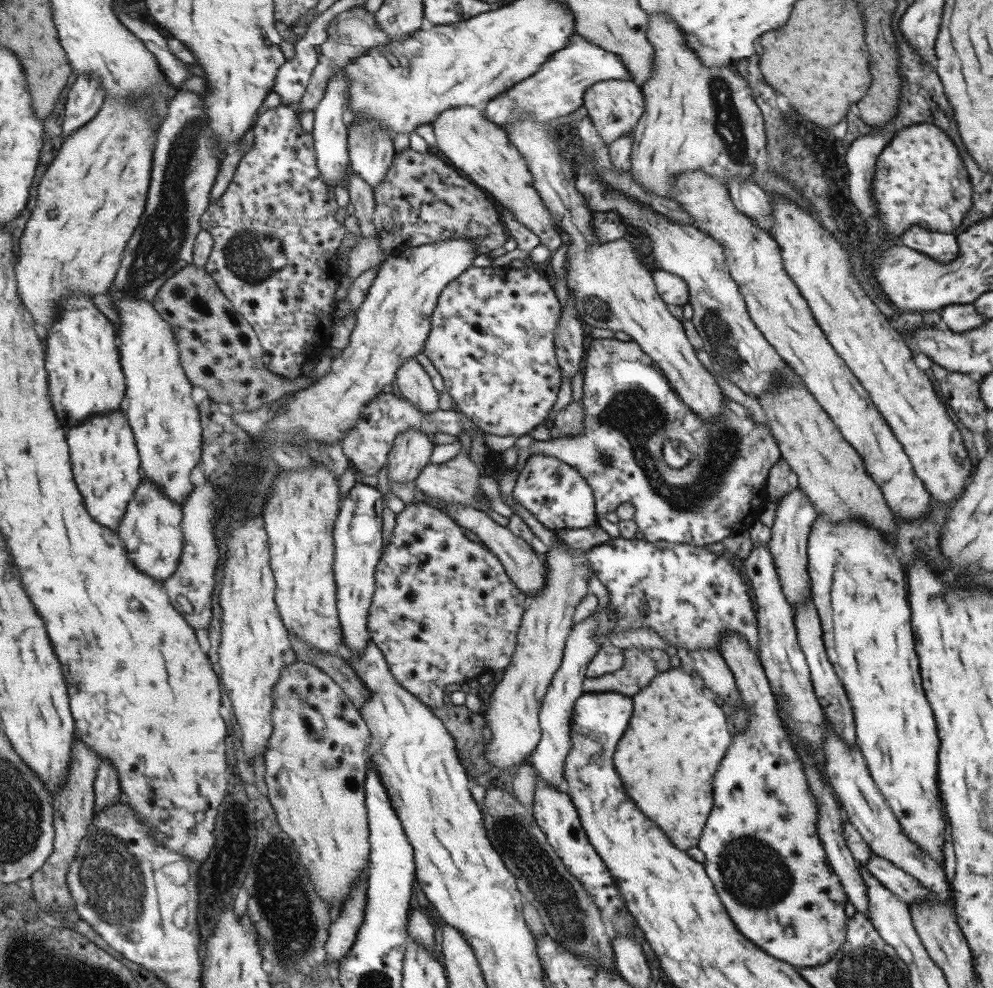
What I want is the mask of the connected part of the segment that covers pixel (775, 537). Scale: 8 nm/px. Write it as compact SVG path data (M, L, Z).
M798 487L792 489L781 497L777 505L773 524L770 527L771 536L766 543L777 573L777 579L779 579L781 594L790 604L794 615L798 606L810 594L810 581L806 571L806 542L811 525L816 517L813 505L806 494Z

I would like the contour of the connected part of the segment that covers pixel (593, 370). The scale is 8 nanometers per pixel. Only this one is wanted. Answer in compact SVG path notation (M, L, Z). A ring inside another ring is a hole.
M597 338L590 343L584 362L586 363L586 369L584 370L582 403L584 404L587 416L584 420L583 434L573 435L573 438L553 438L547 442L535 440L528 450L528 457L534 456L534 454L550 454L570 464L573 468L576 468L587 479L589 486L592 486L596 497L597 512L599 514L615 512L617 506L622 502L631 502L634 506L632 520L635 522L635 526L643 533L645 540L652 543L655 542L655 540L665 540L672 543L687 543L693 546L703 547L705 544L713 544L713 542L719 542L723 540L723 538L727 538L727 536L748 530L748 528L757 521L759 515L763 512L765 501L767 500L765 484L768 470L776 463L776 460L780 458L778 446L772 438L767 426L755 424L750 419L750 414L748 414L744 406L729 400L725 396L726 409L724 410L724 414L718 416L716 420L703 422L692 410L689 410L683 402L681 402L679 395L672 389L668 379L664 377L664 372L653 363L652 359L649 358L644 351L640 350L640 346L637 346L635 342L621 342L621 338ZM679 428L683 428L683 432L689 434L689 436L695 440L697 452L693 450L693 454L690 454L691 460L688 460L688 463L683 466L683 468L669 468L663 458L661 458L661 446L663 446L667 440L677 440Z

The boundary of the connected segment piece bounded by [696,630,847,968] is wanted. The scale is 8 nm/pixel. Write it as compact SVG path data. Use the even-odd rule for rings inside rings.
M728 630L720 636L719 654L721 654L721 658L725 661L725 664L729 667L733 675L736 689L738 690L738 696L740 700L744 702L746 710L748 710L748 717L746 718L746 727L740 733L732 736L732 741L726 748L727 752L725 752L725 756L721 758L721 762L719 762L715 774L713 774L713 808L711 812L709 812L707 820L701 829L696 848L701 850L705 857L702 863L705 874L713 883L713 888L716 890L717 896L720 898L721 904L728 914L728 918L734 922L735 928L746 939L749 939L755 946L758 946L769 956L786 962L796 968L823 965L833 958L837 949L845 942L846 916L843 908L847 898L837 875L834 873L834 870L831 870L827 862L827 857L824 853L823 846L821 846L820 838L816 833L818 821L816 798L813 798L813 795L809 792L809 787L807 787L807 783L805 782L806 778L802 762L788 734L784 732L784 728L780 723L780 718L777 716L774 696L771 694L768 680L764 675L758 655L754 653L754 650L751 650L751 647L736 632L728 632Z

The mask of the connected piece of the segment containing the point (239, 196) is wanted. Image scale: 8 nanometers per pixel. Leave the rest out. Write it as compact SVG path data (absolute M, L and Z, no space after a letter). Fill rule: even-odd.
M278 105L276 108L261 112L254 125L254 133L256 139L252 150L241 158L229 186L223 195L210 205L201 219L203 229L210 232L214 238L213 252L209 257L209 262L206 264L206 269L216 279L220 289L224 291L225 296L236 307L236 310L254 326L257 337L264 346L264 363L268 370L285 378L299 378L299 376L303 375L303 366L307 362L326 354L328 348L332 346L333 330L336 322L337 302L335 301L335 292L337 292L339 282L343 277L342 259L338 254L338 250L345 238L346 228L337 220L337 212L339 212L340 206L336 199L336 192L326 183L317 166L313 135L312 133L307 134L303 130L295 108L293 106Z

